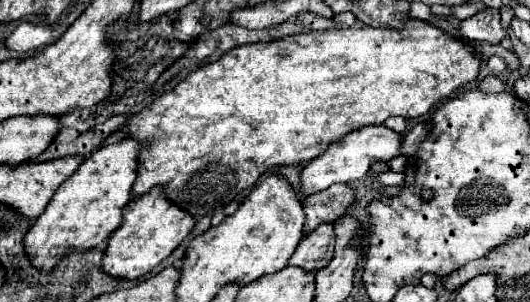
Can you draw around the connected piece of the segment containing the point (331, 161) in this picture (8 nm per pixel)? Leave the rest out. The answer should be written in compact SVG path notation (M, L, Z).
M368 125L368 127L362 127L362 129L346 135L346 139L332 143L332 147L328 147L328 151L324 151L320 157L306 163L302 177L300 177L300 181L304 185L304 195L324 191L334 183L348 183L348 181L364 179L376 161L388 163L390 159L398 157L402 143L404 143L404 133L396 133L396 131L388 129L386 125Z

